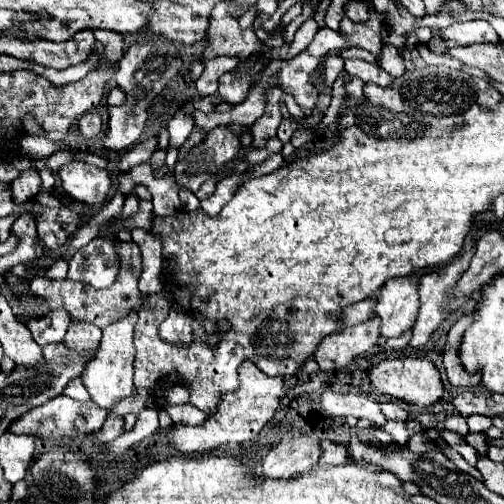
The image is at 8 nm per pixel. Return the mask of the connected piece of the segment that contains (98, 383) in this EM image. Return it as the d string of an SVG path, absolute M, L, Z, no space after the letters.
M129 313L129 317L121 319L119 323L113 323L103 329L101 345L91 361L83 367L81 381L85 389L89 391L91 399L111 411L111 405L123 397L127 397L133 391L133 359L135 359L135 347L133 347L133 327L135 327L135 313Z

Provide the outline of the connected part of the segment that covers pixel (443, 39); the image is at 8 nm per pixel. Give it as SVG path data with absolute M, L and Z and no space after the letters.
M463 21L463 23L455 23L447 29L441 31L441 37L433 37L427 47L433 53L443 53L449 47L457 47L457 45L473 45L473 43L495 43L497 41L497 33L495 29L487 23L487 21Z

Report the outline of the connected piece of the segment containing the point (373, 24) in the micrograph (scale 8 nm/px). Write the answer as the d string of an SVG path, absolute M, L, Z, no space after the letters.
M371 11L371 19L353 23L349 19L341 21L341 31L349 35L349 47L363 47L375 55L379 55L381 49L381 39L377 35L379 27L383 25L383 17L377 11Z

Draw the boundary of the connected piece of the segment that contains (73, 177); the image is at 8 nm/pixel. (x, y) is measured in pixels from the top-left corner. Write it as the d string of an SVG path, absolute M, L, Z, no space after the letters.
M69 161L57 171L57 177L61 181L61 189L69 197L87 205L103 203L111 189L111 179L107 171L85 161Z

